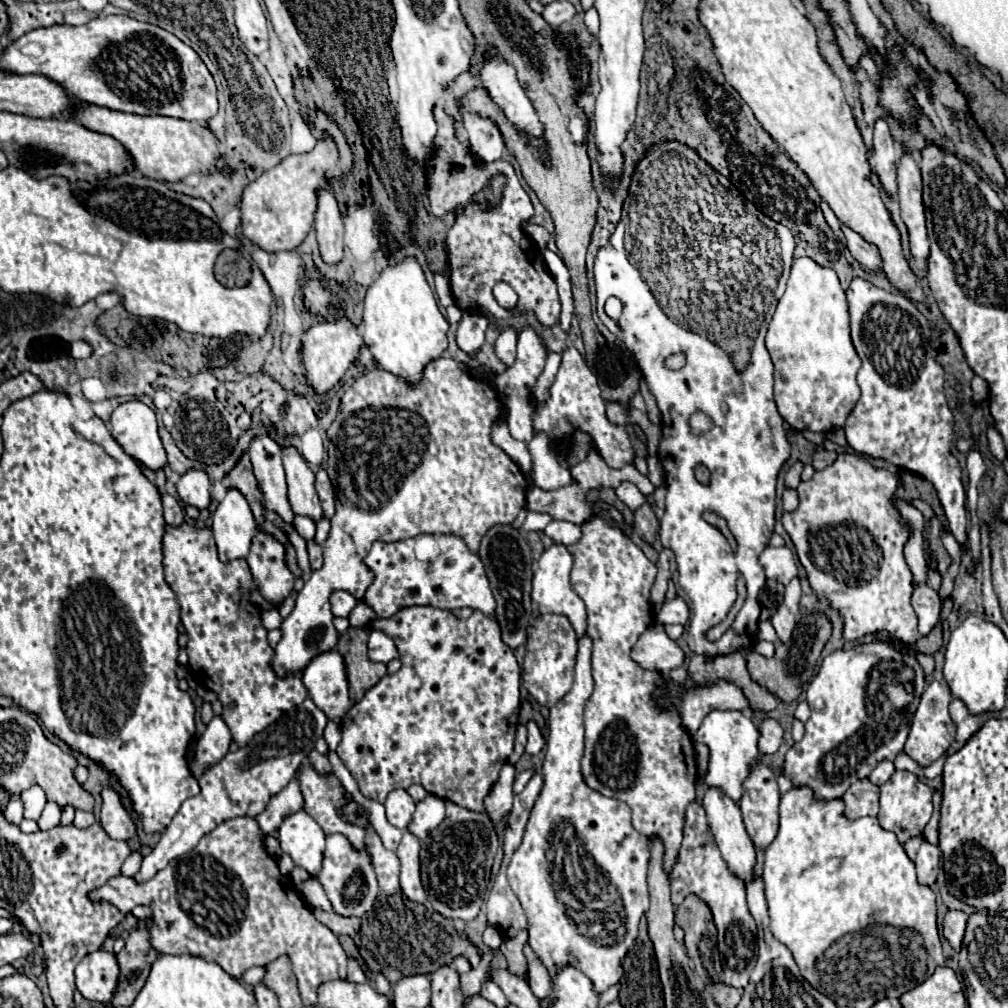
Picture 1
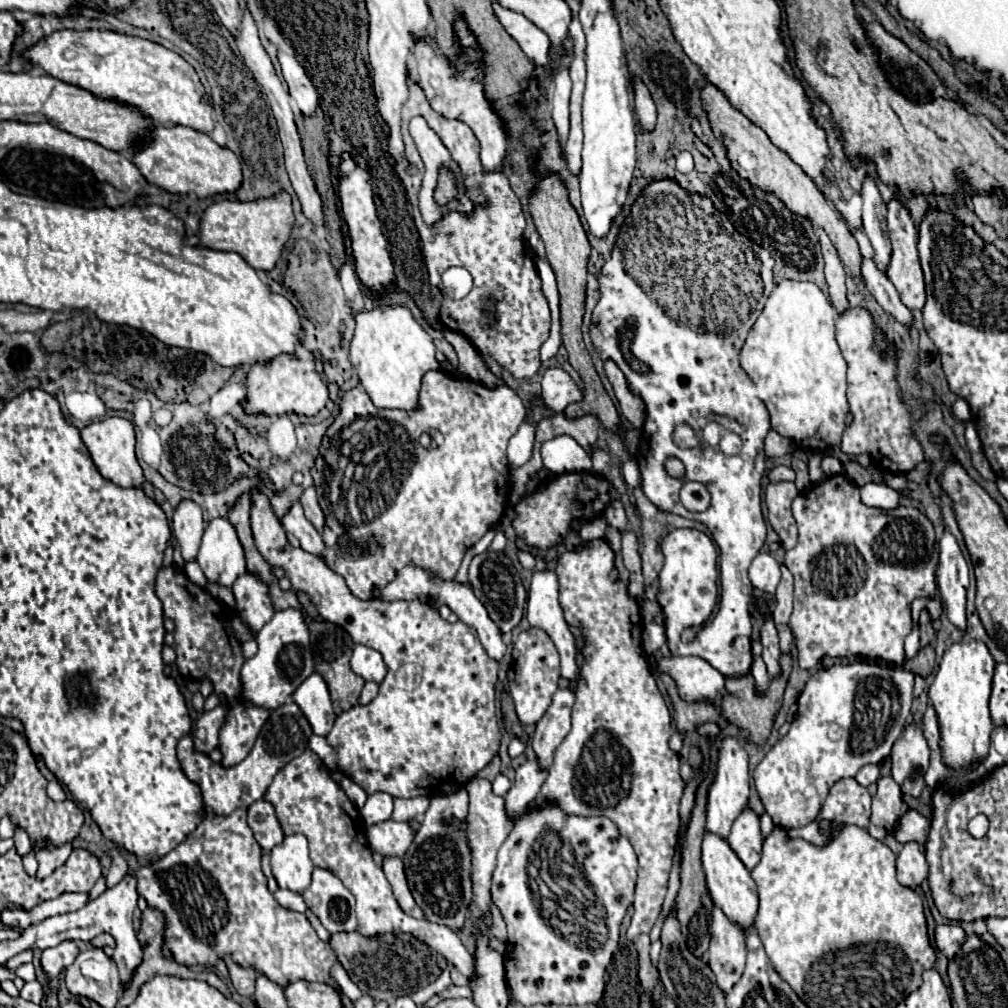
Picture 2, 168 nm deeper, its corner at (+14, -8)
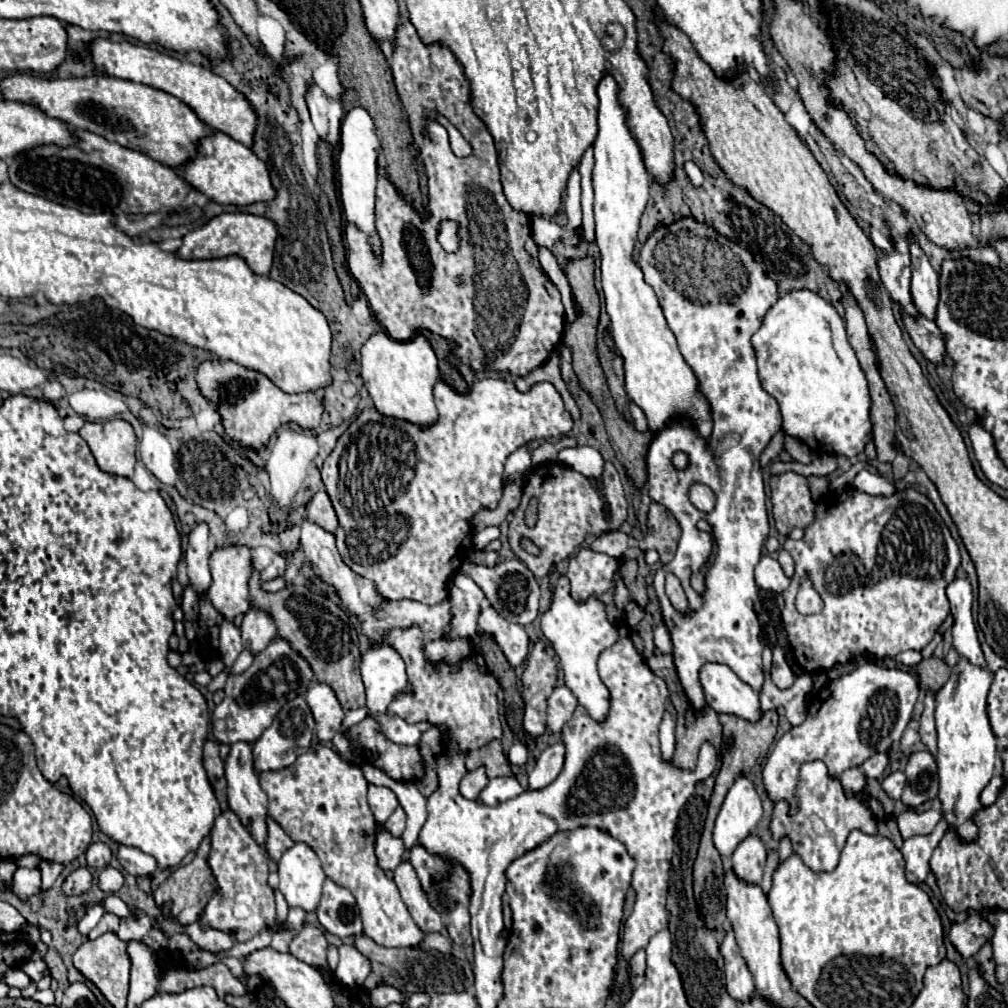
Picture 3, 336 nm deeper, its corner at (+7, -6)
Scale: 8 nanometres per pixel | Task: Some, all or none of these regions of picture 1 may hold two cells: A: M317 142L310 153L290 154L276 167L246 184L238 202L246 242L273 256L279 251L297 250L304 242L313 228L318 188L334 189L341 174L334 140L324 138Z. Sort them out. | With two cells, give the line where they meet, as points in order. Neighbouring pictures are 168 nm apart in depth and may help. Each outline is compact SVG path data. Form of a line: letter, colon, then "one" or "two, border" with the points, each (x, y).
A: one

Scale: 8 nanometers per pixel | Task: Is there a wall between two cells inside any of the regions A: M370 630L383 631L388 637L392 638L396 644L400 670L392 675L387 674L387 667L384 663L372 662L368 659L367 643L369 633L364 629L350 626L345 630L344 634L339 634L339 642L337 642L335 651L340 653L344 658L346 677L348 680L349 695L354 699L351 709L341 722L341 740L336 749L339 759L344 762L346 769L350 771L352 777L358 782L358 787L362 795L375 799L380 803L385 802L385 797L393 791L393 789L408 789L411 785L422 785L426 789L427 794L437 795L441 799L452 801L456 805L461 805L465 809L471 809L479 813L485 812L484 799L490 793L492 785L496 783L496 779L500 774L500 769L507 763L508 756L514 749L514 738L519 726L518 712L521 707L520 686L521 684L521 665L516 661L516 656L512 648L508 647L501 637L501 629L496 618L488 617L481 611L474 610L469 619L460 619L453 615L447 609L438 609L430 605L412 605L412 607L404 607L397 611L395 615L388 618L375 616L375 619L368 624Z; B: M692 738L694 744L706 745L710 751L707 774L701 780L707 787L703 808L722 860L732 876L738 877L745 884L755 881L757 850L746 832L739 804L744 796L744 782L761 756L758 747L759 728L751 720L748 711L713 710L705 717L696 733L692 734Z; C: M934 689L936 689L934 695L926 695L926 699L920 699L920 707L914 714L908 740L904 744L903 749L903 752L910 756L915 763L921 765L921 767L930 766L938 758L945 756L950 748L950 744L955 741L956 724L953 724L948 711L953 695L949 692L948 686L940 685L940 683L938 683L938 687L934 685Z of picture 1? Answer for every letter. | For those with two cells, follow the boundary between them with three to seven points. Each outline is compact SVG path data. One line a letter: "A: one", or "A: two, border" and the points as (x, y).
A: two, border (386, 674), (370, 688), (354, 700)
B: two, border (706, 786), (719, 788), (738, 804)
C: one

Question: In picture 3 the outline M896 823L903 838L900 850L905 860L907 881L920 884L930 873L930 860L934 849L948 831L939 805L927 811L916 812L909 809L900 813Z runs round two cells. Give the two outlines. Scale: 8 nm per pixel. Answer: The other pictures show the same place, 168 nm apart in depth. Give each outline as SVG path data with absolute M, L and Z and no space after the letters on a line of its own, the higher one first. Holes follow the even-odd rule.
M936 804L922 812L916 812L915 809L905 810L897 816L896 823L901 837L905 840L913 836L930 835L940 819L942 819L940 806Z
M942 818L930 835L913 836L903 840L900 850L906 864L907 881L920 884L927 879L932 854L946 831L948 831L948 825L945 818Z

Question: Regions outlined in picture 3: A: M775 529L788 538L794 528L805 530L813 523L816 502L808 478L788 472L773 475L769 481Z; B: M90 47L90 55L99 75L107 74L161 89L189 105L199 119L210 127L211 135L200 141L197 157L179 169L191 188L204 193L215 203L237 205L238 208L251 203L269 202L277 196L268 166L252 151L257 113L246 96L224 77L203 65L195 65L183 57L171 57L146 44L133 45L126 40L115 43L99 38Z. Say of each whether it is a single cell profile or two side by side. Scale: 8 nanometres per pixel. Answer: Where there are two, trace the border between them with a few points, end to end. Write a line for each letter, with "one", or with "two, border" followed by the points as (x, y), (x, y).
A: one
B: two, border (212, 130), (220, 130), (251, 148)

